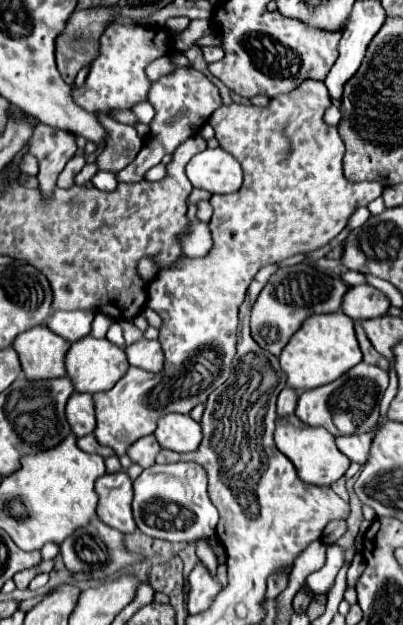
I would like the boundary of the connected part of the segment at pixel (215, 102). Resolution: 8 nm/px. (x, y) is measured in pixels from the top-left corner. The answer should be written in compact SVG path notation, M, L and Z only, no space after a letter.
M178 67L174 73L154 81L148 101L154 105L156 117L150 123L148 141L144 141L144 147L138 153L138 163L130 163L128 167L124 167L118 173L118 181L122 181L122 183L142 181L144 173L150 167L158 165L164 155L172 153L188 137L194 137L196 133L200 133L202 125L208 121L212 111L216 111L222 105L222 97L220 97L218 87L212 85L212 81L204 73L194 71L192 67Z

